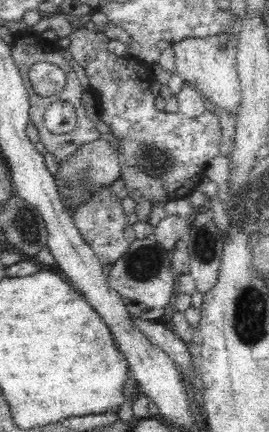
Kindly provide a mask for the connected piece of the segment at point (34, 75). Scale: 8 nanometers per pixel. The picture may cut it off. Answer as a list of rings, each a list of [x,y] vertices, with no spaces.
[[[36,62],[28,71],[33,91],[38,96],[53,98],[56,94],[64,92],[67,78],[65,72],[51,62]]]

